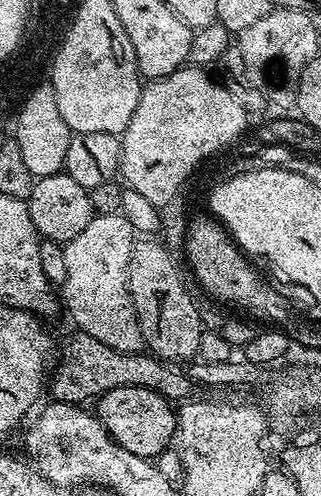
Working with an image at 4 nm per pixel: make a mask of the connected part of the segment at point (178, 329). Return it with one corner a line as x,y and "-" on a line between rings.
139,240
136,241
135,247
133,248
133,252
131,253
131,263
129,264
129,276
127,277
127,283
129,284
129,292
131,293
131,299
133,300
133,308
137,312
137,320
139,321
139,327
141,328
141,332
143,333
143,341
145,343
146,349
150,351
150,353
154,354
155,357
166,360
171,364
183,364
183,361
186,358
194,359
199,352
199,345
201,344
201,336
205,332
205,318
201,313
199,314
199,310
195,307
195,302
191,299
191,294
187,291
187,286
183,283
183,274
184,271
181,269
179,271
179,266
175,263
175,258
170,254
169,251
166,250
165,247
162,246
159,242
149,242
153,240

